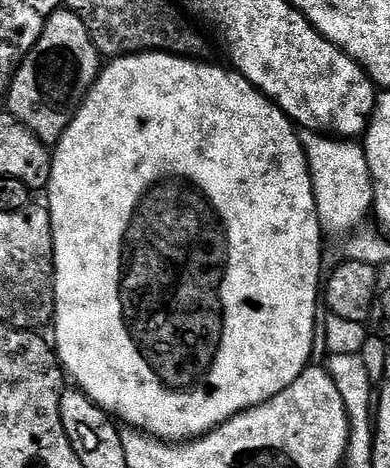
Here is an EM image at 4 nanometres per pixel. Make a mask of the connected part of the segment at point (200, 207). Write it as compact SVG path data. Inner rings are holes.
M145 50L145 51L142 51L142 52L133 52L133 53L131 53L131 54L129 54L129 55L127 55L127 56L117 56L117 57L115 57L115 59L113 59L113 60L112 60L112 61L111 61L111 62L108 62L108 63L105 63L105 64L104 64L104 65L103 65L103 67L101 67L101 69L100 69L100 75L99 75L99 76L97 76L97 78L96 78L96 80L95 80L95 81L94 81L94 82L93 82L93 83L92 83L92 89L91 89L91 90L90 90L90 91L88 91L88 96L87 96L87 98L85 98L85 99L84 99L84 102L83 102L83 104L81 104L81 106L80 106L80 108L79 108L79 110L78 110L78 111L76 111L76 116L75 116L75 117L74 117L74 119L72 119L72 120L71 120L71 122L70 122L70 123L69 123L69 124L68 124L68 128L67 128L67 129L66 129L66 131L64 131L64 133L62 133L62 134L61 134L61 136L60 136L60 143L59 143L59 144L57 144L57 145L55 145L55 148L54 148L54 155L53 155L53 157L52 157L52 173L51 173L51 174L50 174L50 182L49 182L49 183L48 183L48 187L47 187L47 189L46 189L46 195L48 195L48 201L46 201L46 207L47 207L47 210L48 210L48 213L50 213L50 214L51 214L51 215L52 215L52 237L53 237L53 238L54 238L54 254L53 254L53 255L52 255L52 259L53 259L53 261L54 261L54 263L55 263L55 266L56 266L56 274L55 274L55 278L56 278L56 315L55 315L55 317L54 317L54 329L55 329L55 328L56 328L56 340L55 340L55 339L54 339L54 344L55 344L55 347L56 347L56 348L57 348L57 349L58 349L58 355L59 355L59 358L60 358L60 362L61 362L61 365L63 365L63 367L64 367L64 368L65 368L65 369L66 369L66 372L67 372L67 375L68 375L68 376L69 376L69 377L71 377L71 379L72 379L72 376L73 376L73 378L74 378L74 379L76 379L76 380L77 380L77 381L76 381L76 380L73 380L73 381L75 381L75 383L76 383L76 384L77 384L77 385L79 385L79 387L80 387L80 388L81 388L81 389L83 389L83 391L85 391L85 392L87 392L87 393L88 393L88 396L89 396L89 397L90 397L90 398L91 398L91 399L92 399L92 400L93 400L93 401L94 401L94 403L95 403L95 404L99 404L99 405L100 405L100 407L101 407L101 408L103 408L103 409L105 409L105 410L107 410L107 411L108 411L108 412L109 412L109 413L112 413L112 414L117 414L117 413L116 413L116 412L120 412L120 413L121 413L121 414L122 414L122 415L124 415L124 416L126 416L126 417L128 417L128 418L130 418L130 419L132 419L132 422L133 422L133 423L136 423L136 424L137 424L137 425L140 425L140 426L141 426L141 427L144 427L144 428L145 428L145 429L148 429L148 430L149 430L149 431L152 431L152 432L153 432L153 433L156 433L156 434L157 434L157 435L158 435L158 436L160 436L160 437L162 437L162 438L199 438L199 437L201 437L201 436L203 436L203 435L205 435L205 434L207 434L207 433L209 433L209 432L211 432L211 431L212 431L212 429L214 429L214 428L217 428L217 426L218 426L218 425L219 425L219 424L224 424L224 423L226 423L226 422L227 422L227 421L228 421L228 420L229 420L229 419L230 419L230 418L234 418L234 417L235 417L235 416L237 416L237 415L238 415L238 413L239 413L239 412L244 412L244 411L246 411L246 410L247 410L247 408L253 408L253 407L254 407L254 406L258 406L258 405L259 405L259 404L261 404L261 403L262 403L262 402L266 402L266 401L267 401L267 400L269 400L269 399L270 399L270 398L274 398L274 397L275 397L275 396L277 396L277 395L278 395L278 394L282 394L282 390L286 390L286 386L290 386L290 382L294 382L294 381L295 381L295 380L297 380L297 379L298 379L298 377L300 377L300 376L301 376L301 375L302 375L302 373L304 373L304 369L305 369L305 368L307 368L307 367L309 367L309 364L310 364L310 361L311 361L311 360L308 360L308 359L310 359L310 358L311 358L311 356L312 356L312 347L314 347L314 346L315 346L315 344L316 344L316 311L318 311L318 310L319 310L319 308L322 308L322 276L321 276L321 280L320 280L320 271L322 271L322 270L323 270L323 268L324 268L324 235L326 235L326 229L325 229L325 227L324 227L324 225L323 225L323 223L322 223L322 221L321 221L321 218L320 218L320 215L319 215L319 214L318 214L318 206L317 206L317 205L316 205L316 195L315 195L315 194L314 194L314 182L313 182L313 181L312 181L312 167L311 167L311 166L310 166L310 165L309 165L309 164L308 164L308 152L307 152L307 151L306 151L306 149L304 149L304 142L303 142L303 139L302 139L302 136L301 136L301 133L300 133L300 132L299 132L299 131L298 131L298 128L297 128L297 125L296 125L296 124L295 124L295 123L294 123L294 121L292 121L292 119L291 119L291 118L290 118L290 117L289 117L289 116L287 116L287 114L285 114L285 113L284 113L284 112L283 112L283 111L282 111L282 110L281 110L281 109L280 109L280 107L279 107L279 106L277 106L277 104L275 104L275 102L273 102L273 100L272 100L272 99L270 99L270 97L269 97L269 96L266 96L266 95L264 95L264 93L263 93L263 92L261 92L261 91L260 91L260 89L258 89L258 88L255 88L255 87L254 87L254 85L252 85L252 84L251 84L251 83L250 83L250 82L249 82L249 81L248 81L248 79L247 79L247 78L245 78L245 77L244 77L244 75L243 75L243 74L241 74L241 73L240 73L240 72L238 72L238 71L235 71L235 70L233 70L233 69L232 69L232 68L231 68L231 67L228 67L228 68L219 68L219 66L218 66L218 65L216 65L216 64L199 64L199 62L198 62L198 61L196 61L196 58L185 58L185 57L184 57L184 56L183 56L183 55L180 55L180 54L173 54L173 53L172 53L172 52L171 52L171 51L168 51L168 50Z

